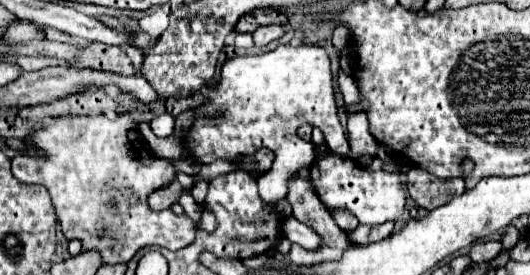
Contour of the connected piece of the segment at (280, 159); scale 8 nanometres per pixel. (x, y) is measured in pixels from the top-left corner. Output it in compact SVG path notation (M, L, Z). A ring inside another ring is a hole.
M279 45L269 53L227 59L219 83L209 89L205 97L207 103L197 109L195 123L185 137L185 149L199 163L213 163L217 159L235 161L235 157L253 155L257 149L267 147L275 153L271 171L263 175L263 201L269 205L285 199L289 179L299 167L309 165L316 158L314 145L295 135L301 125L309 123L319 127L327 147L335 155L349 153L345 131L337 119L333 77L323 47Z

